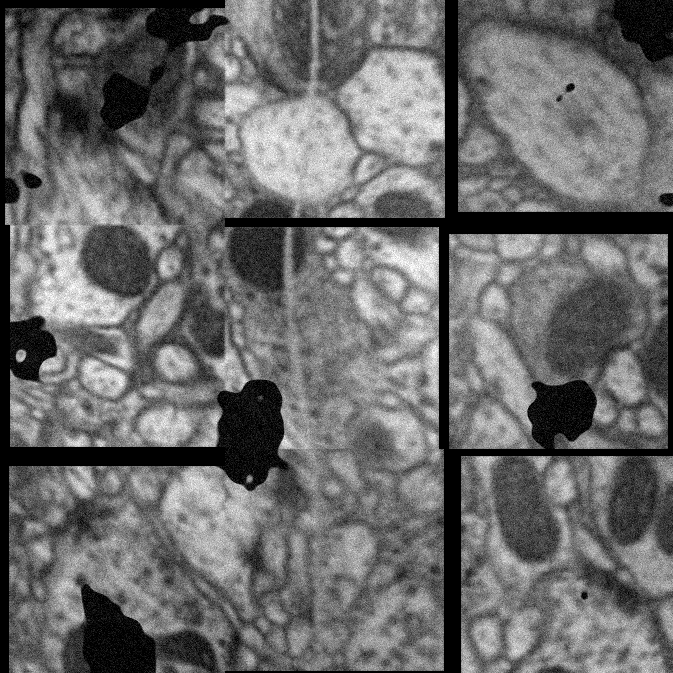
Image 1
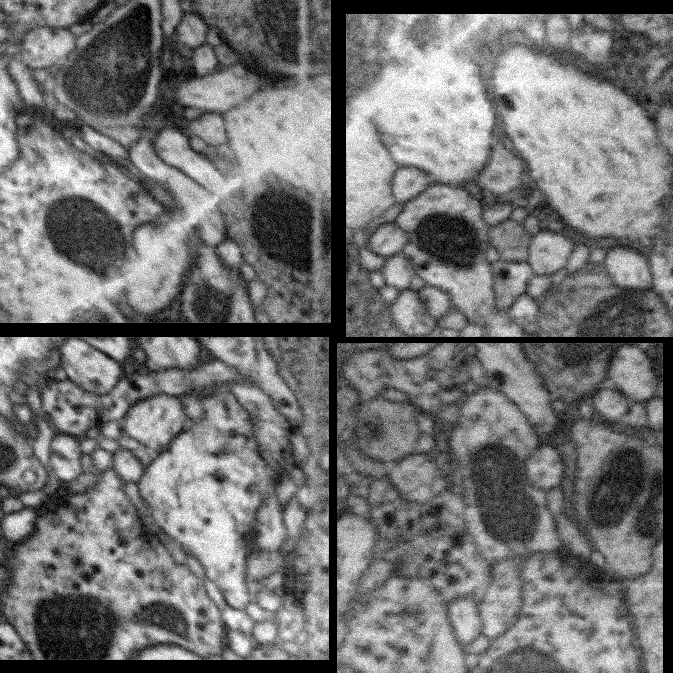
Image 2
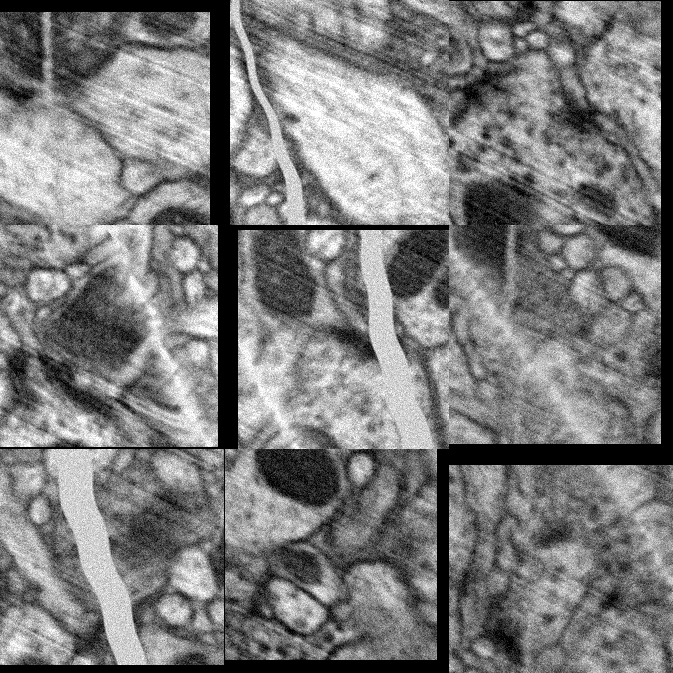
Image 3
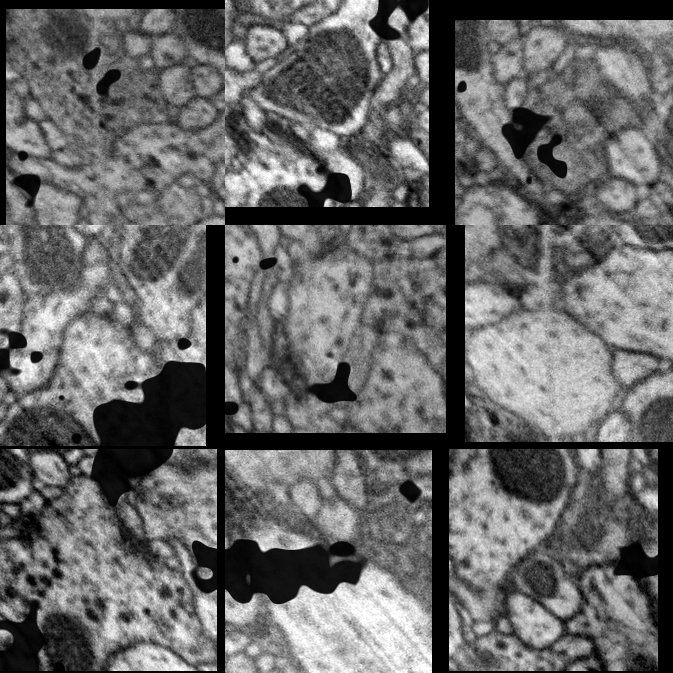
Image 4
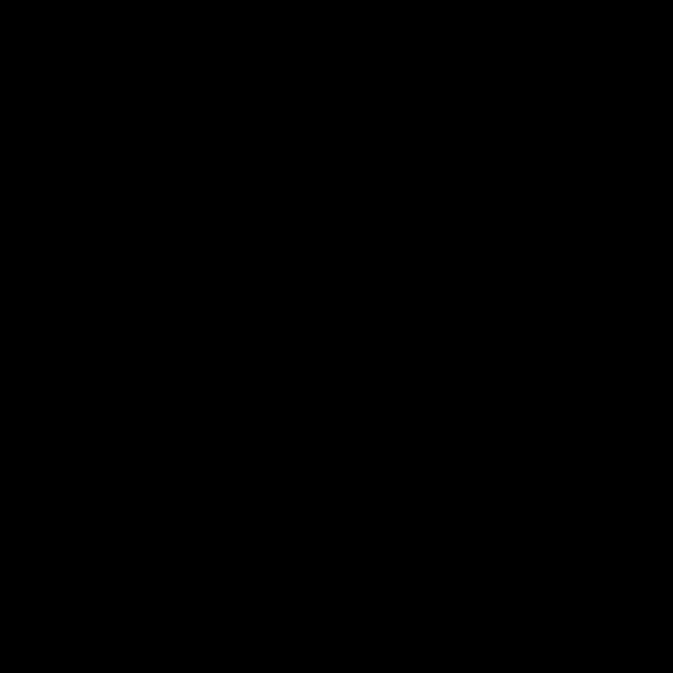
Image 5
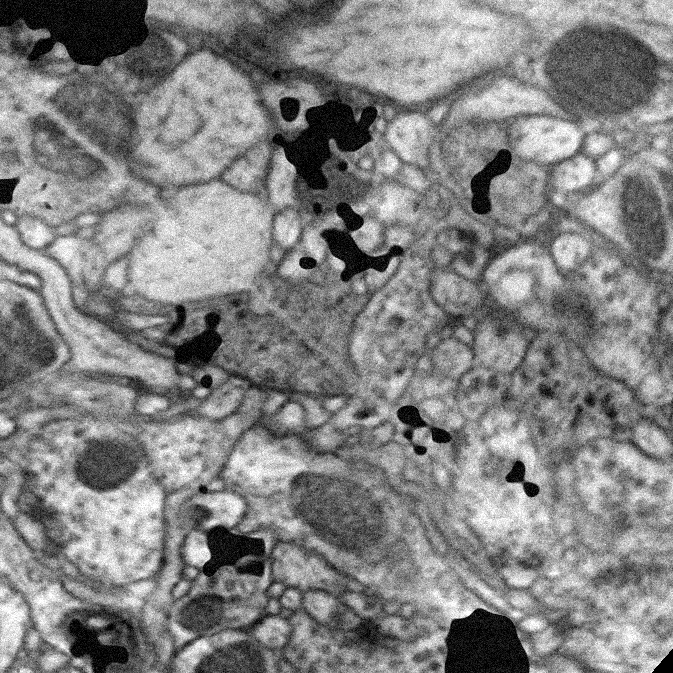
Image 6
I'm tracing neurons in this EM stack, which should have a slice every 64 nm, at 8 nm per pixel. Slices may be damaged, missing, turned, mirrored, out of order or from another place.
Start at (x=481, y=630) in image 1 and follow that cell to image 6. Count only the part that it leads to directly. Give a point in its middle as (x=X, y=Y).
(x=652, y=437)

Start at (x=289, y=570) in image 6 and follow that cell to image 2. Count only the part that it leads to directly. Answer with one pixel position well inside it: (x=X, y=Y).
(x=158, y=420)

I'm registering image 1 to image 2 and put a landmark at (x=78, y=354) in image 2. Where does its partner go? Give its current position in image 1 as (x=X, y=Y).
(x=92, y=368)

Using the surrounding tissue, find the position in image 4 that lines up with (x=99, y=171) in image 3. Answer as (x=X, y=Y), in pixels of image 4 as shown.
(x=591, y=364)

